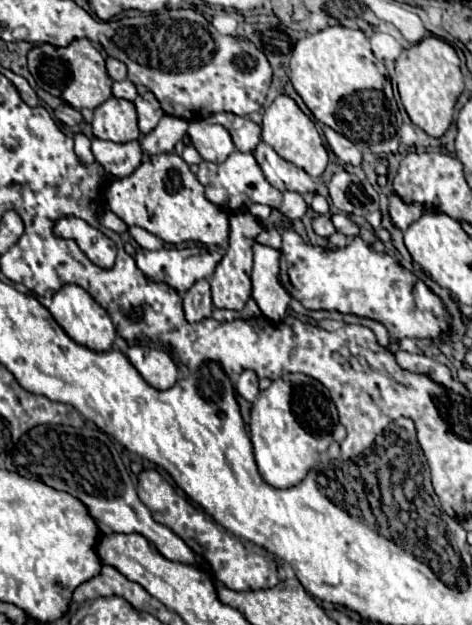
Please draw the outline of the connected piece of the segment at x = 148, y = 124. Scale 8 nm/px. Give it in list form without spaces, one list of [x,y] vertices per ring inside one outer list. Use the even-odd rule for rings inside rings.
[[[151,91],[143,93],[143,95],[137,95],[137,99],[133,101],[135,109],[137,109],[137,117],[139,117],[139,129],[143,135],[151,133],[159,119],[163,117],[163,109],[159,105],[159,101],[155,99],[155,95],[151,95]]]

